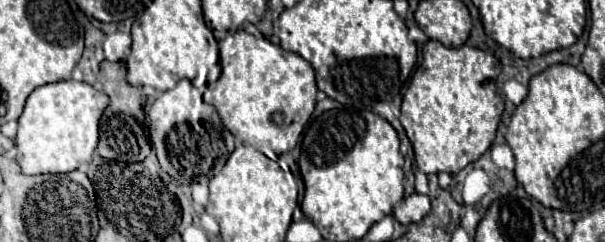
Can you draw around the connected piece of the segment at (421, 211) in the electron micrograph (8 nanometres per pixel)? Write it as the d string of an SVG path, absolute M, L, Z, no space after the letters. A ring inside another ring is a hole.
M414 193L414 195L410 195L410 197L404 197L404 199L394 207L394 217L396 217L402 225L418 223L418 221L422 221L428 213L430 213L430 199L428 199L428 195L420 195L420 193Z

